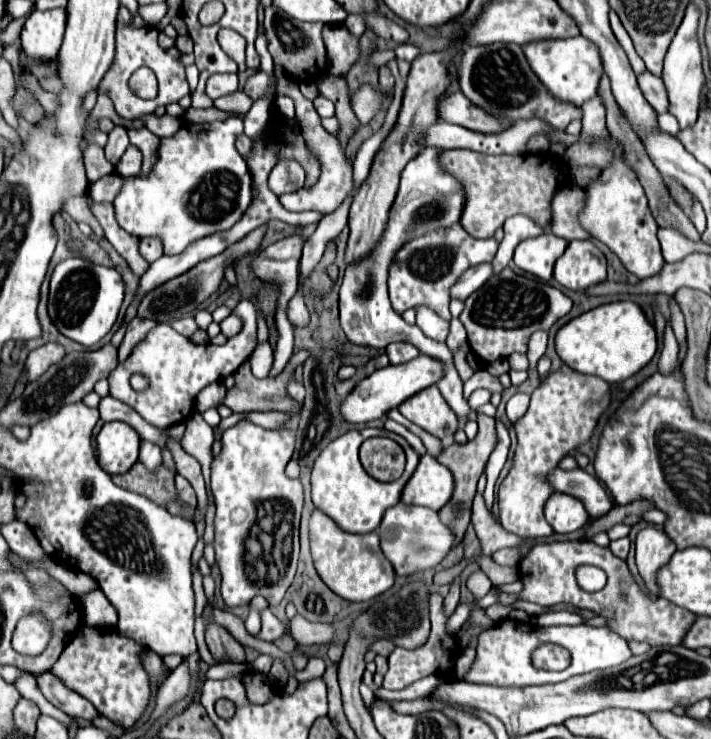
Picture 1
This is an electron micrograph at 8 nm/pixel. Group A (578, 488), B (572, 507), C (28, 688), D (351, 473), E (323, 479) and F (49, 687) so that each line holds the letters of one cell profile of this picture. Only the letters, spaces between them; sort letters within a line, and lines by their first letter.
A
B
C
D E
F

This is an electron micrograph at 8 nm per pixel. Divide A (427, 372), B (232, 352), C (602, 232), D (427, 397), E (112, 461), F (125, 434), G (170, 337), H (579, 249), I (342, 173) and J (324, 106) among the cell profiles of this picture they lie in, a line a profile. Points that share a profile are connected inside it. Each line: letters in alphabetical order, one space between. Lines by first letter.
A
B G
C
D
E F
H
I
J

